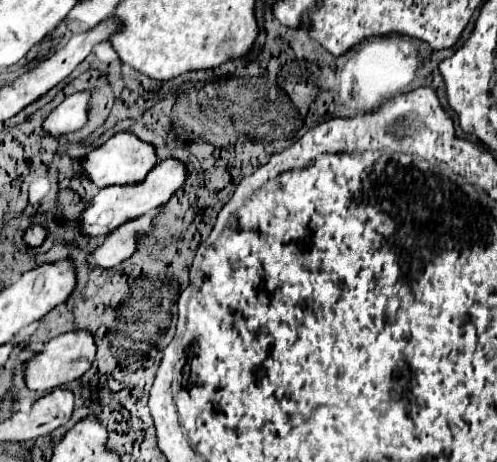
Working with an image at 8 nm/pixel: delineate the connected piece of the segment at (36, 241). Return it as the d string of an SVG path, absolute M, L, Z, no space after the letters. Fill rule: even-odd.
M31 227L25 233L25 243L29 247L39 247L43 243L43 239L45 239L45 229L41 229L41 227Z

